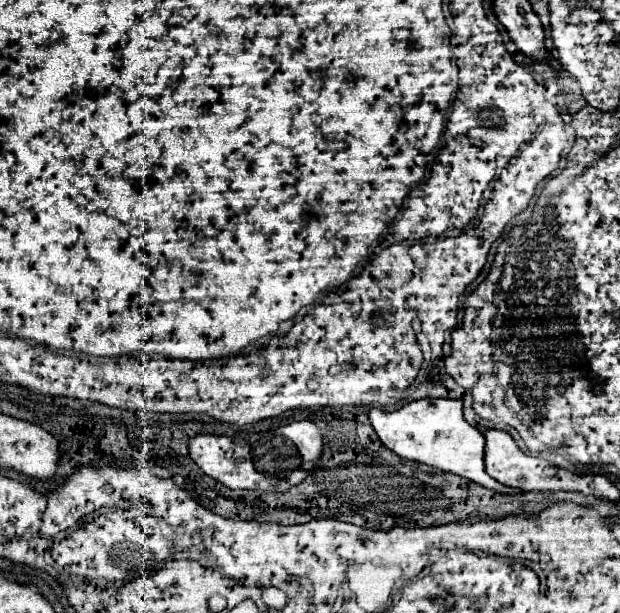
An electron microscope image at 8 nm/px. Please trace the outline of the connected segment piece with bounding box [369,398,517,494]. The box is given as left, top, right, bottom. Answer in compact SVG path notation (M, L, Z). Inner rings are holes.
M437 398L437 400L415 400L395 412L383 412L377 408L369 410L369 422L375 428L381 442L395 452L397 456L413 462L421 462L427 466L435 466L443 472L451 472L463 478L469 478L485 488L491 488L495 492L503 494L515 494L517 490L507 488L503 484L497 484L495 478L491 478L485 472L483 464L483 446L485 438L483 434L465 422L461 414L461 400L449 400L449 398Z

